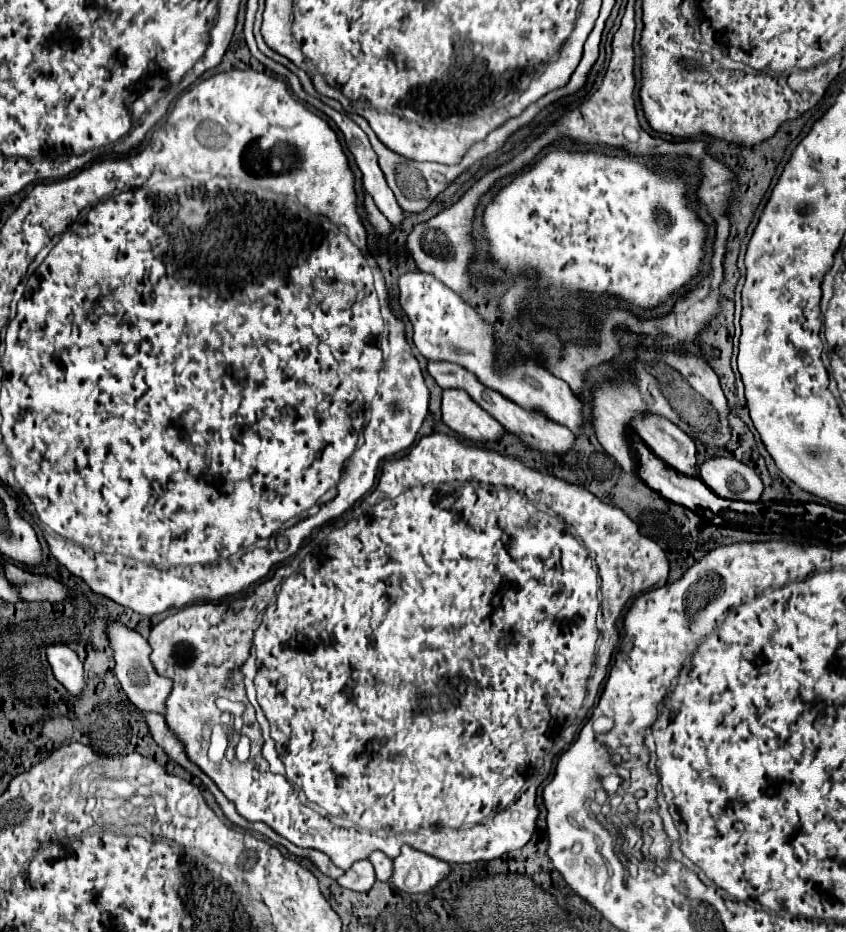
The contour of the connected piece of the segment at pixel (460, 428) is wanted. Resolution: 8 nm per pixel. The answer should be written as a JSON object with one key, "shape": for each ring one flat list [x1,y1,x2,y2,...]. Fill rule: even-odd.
{"shape":[[463,390,443,392,443,422,471,442,499,442,505,432,503,426]]}

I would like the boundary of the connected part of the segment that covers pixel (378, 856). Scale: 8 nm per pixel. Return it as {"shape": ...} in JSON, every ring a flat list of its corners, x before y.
{"shape":[[375,850,369,854,369,862,375,866,375,874,377,874,377,880,381,882,387,882,391,878,391,858,385,856,383,852]]}

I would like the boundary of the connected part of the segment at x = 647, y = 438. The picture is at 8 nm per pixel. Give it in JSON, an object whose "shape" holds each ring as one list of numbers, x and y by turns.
{"shape":[[647,416,637,418,633,422,633,428,641,436,641,440,647,442,647,448,669,468,683,476,699,476,695,442,685,432,675,428,675,424,659,416]]}

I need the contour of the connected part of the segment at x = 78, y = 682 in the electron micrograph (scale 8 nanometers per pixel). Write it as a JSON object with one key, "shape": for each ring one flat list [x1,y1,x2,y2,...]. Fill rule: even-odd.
{"shape":[[51,644,45,648,47,662,53,668,53,676,71,692,83,690,83,664,67,644]]}

